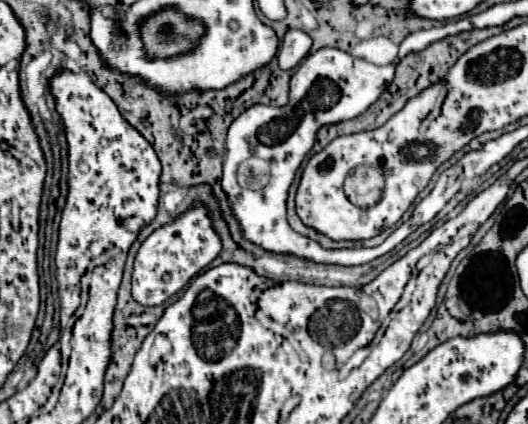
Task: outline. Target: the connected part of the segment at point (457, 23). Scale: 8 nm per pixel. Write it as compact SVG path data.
M461 18L459 20L453 20L453 22L447 22L443 26L437 26L437 28L429 28L429 30L419 30L419 32L413 32L409 34L403 42L401 42L401 50L399 50L399 58L405 58L407 54L411 52L421 52L425 50L429 44L441 40L441 38L447 38L451 34L459 34L461 32Z

